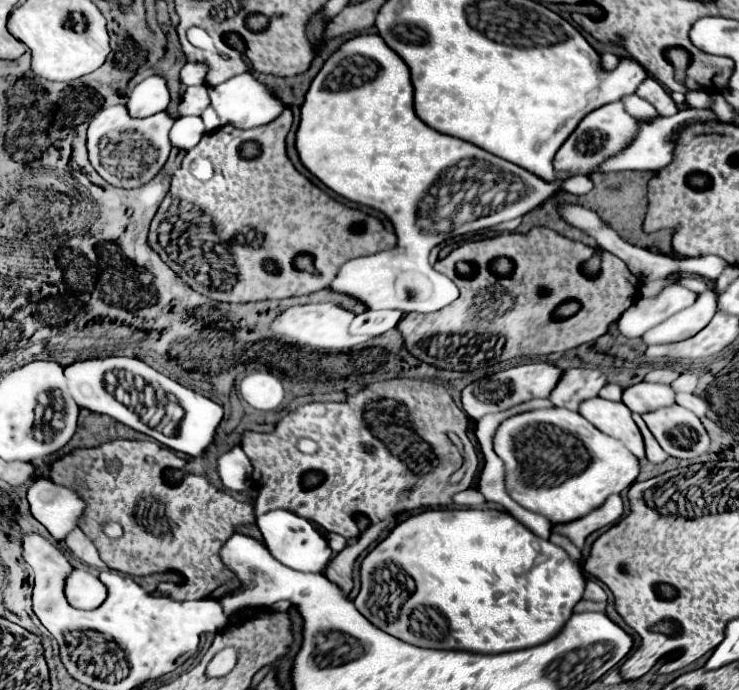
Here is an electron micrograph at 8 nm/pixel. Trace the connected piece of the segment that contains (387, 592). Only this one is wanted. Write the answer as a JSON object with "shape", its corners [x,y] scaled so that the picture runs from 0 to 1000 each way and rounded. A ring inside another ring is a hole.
{"shape":[[[583,738],[559,746],[499,799],[488,813],[486,833],[488,854],[480,880],[507,909],[564,938],[640,946],[700,943],[748,926],[792,857],[783,816],[775,816],[759,793],[721,775],[694,746],[673,738]],[[540,833],[559,839],[559,845],[540,842]],[[529,871],[540,871],[540,883],[529,886]]]}

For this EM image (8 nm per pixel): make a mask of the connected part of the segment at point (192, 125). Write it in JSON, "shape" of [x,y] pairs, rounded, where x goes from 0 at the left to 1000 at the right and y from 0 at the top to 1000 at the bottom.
{"shape":[[[242,170],[237,175],[229,199],[231,199],[234,213],[258,219],[277,193],[280,193],[280,187],[277,187],[272,170]]]}

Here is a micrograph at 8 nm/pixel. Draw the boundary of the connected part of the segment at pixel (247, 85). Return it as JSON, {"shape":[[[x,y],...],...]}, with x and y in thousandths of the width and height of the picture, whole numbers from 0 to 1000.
{"shape":[[[337,106],[321,109],[294,126],[288,126],[283,132],[283,143],[291,155],[291,161],[299,170],[302,181],[315,181],[323,187],[340,187],[340,184],[350,184],[356,178],[364,178],[369,172],[375,172],[386,152],[367,135],[367,129],[361,123],[353,123],[348,114],[342,114]]]}

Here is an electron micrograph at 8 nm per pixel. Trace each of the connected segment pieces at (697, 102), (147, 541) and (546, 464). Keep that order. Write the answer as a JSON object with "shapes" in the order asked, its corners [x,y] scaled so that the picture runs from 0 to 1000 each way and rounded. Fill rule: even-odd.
{"shapes":[[[[938,132],[938,143],[930,143],[935,158],[962,158],[962,141],[954,132]]],[[[150,639],[137,648],[126,651],[101,651],[93,659],[83,662],[69,674],[69,694],[80,703],[91,703],[104,709],[104,714],[112,717],[118,726],[118,741],[110,755],[112,772],[129,787],[134,796],[134,807],[147,825],[164,828],[169,833],[204,833],[204,830],[223,830],[223,828],[237,828],[245,842],[242,845],[218,845],[215,857],[240,868],[299,868],[302,862],[318,857],[323,851],[323,839],[315,833],[310,822],[299,813],[299,793],[304,784],[318,772],[321,761],[332,761],[323,749],[334,749],[334,761],[345,758],[345,741],[340,729],[326,729],[307,717],[304,712],[296,712],[291,703],[283,700],[280,691],[275,688],[250,688],[245,697],[229,694],[229,683],[242,683],[248,680],[253,665],[240,662],[234,654],[221,648],[212,639]],[[147,668],[164,668],[161,686],[147,686],[142,674]],[[145,755],[156,755],[166,764],[166,775],[161,781],[150,781],[139,772],[139,761]]],[[[765,590],[724,593],[716,599],[689,604],[673,622],[670,657],[683,668],[689,717],[705,735],[740,749],[748,761],[794,746],[797,741],[816,732],[816,726],[824,717],[840,714],[854,700],[859,700],[865,688],[862,662],[857,662],[857,657],[851,657],[851,651],[846,651],[846,645],[838,636],[813,628],[808,619],[797,616],[797,610],[792,610],[792,604],[786,604],[781,596]]]]}

